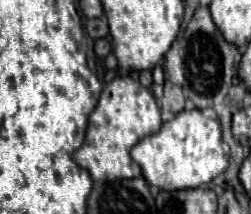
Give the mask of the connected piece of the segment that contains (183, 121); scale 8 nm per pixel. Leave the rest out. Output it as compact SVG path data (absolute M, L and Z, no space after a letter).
M200 109L176 113L176 117L164 123L158 133L138 141L130 155L142 167L144 179L164 191L194 189L206 185L228 167L228 157L222 151L220 125L216 119L204 117Z

